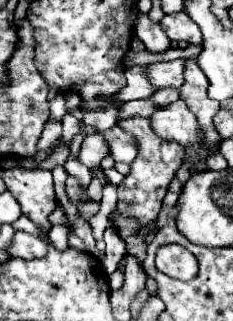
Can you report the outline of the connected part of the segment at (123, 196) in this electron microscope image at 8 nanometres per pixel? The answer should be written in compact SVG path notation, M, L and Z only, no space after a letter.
M146 117L120 119L116 125L124 133L132 135L136 139L136 145L138 145L138 155L130 163L130 173L118 185L118 211L126 217L134 217L134 219L142 221L140 227L144 227L150 221L156 221L160 207L162 207L162 199L166 195L166 189L168 189L172 177L176 175L176 171L180 169L180 163L184 159L184 149L174 141L160 139L152 129L150 119L146 119Z

